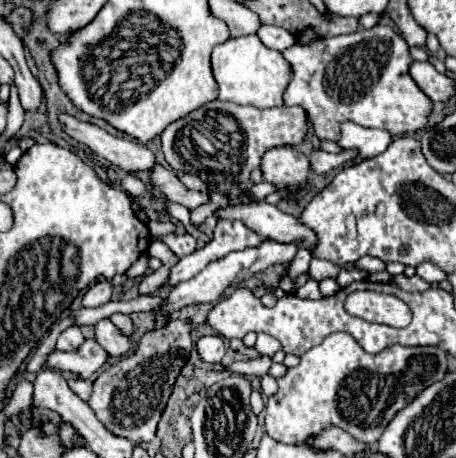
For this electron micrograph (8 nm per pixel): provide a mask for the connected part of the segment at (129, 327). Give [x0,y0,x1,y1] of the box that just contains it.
[109,314,135,336]

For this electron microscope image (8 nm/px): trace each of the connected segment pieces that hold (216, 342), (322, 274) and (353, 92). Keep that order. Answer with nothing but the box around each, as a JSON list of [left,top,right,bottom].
[[197,336,225,364],[307,258,339,282],[281,24,433,142]]

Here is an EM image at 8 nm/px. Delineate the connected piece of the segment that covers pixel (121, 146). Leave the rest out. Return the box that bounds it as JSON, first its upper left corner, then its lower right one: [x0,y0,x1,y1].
[59,114,155,172]

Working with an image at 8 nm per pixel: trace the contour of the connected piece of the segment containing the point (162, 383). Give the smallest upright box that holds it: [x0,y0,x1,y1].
[87,320,191,442]

